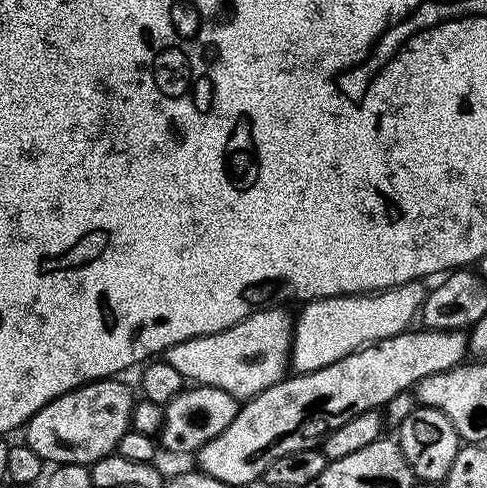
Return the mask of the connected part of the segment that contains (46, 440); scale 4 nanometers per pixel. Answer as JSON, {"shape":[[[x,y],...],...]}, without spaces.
{"shape":[[[107,378],[104,380],[91,380],[80,388],[73,388],[65,392],[60,398],[48,402],[48,406],[41,408],[31,420],[24,425],[24,442],[36,454],[40,454],[43,462],[51,465],[59,464],[84,464],[92,465],[100,458],[111,455],[117,449],[120,438],[124,433],[131,431],[130,415],[134,412],[136,396],[130,393],[126,384],[121,384],[121,379]]]}

